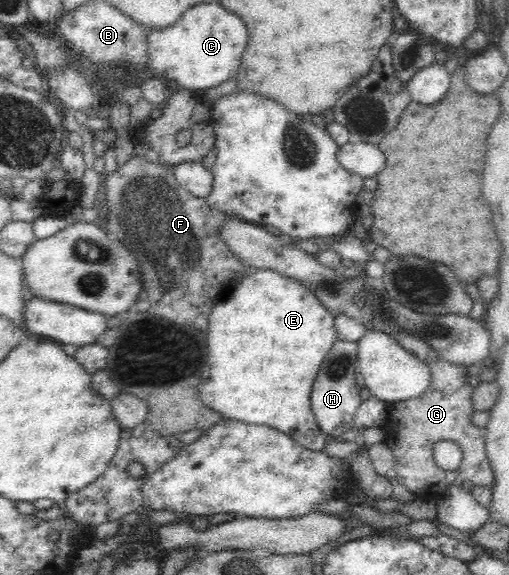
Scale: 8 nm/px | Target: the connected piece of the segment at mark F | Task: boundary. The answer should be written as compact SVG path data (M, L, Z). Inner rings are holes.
M138 150L125 164L118 166L108 174L105 179L105 196L107 200L107 224L106 233L113 240L116 240L123 248L126 248L133 258L136 258L139 265L141 274L140 281L142 282L142 296L149 302L149 312L151 314L157 314L159 317L163 317L171 322L187 325L190 327L199 328L201 332L205 332L208 328L208 316L211 309L220 301L225 301L229 296L232 288L235 288L239 281L244 278L250 271L247 265L240 262L237 255L229 249L229 245L225 243L223 235L221 235L221 228L227 220L231 220L231 216L227 213L212 209L204 197L198 197L191 195L189 191L178 183L178 180L174 177L174 174L170 171L170 167L162 164L161 162L150 162L147 158L142 156L140 150Z

